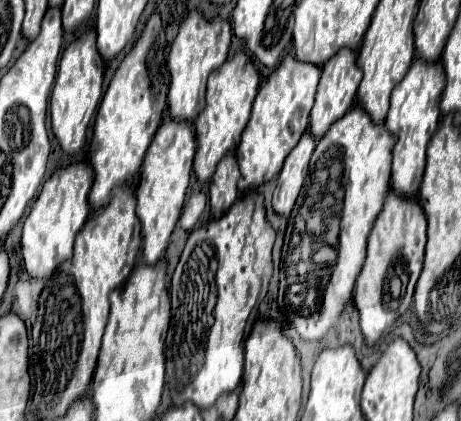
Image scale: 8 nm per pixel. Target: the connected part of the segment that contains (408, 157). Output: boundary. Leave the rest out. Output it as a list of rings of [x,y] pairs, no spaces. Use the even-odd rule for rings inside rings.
[[[416,59],[406,77],[394,87],[392,103],[386,117],[388,131],[396,137],[392,161],[392,189],[398,195],[416,195],[426,167],[426,145],[434,135],[440,119],[440,95],[444,91],[444,69],[440,63],[426,63]]]

